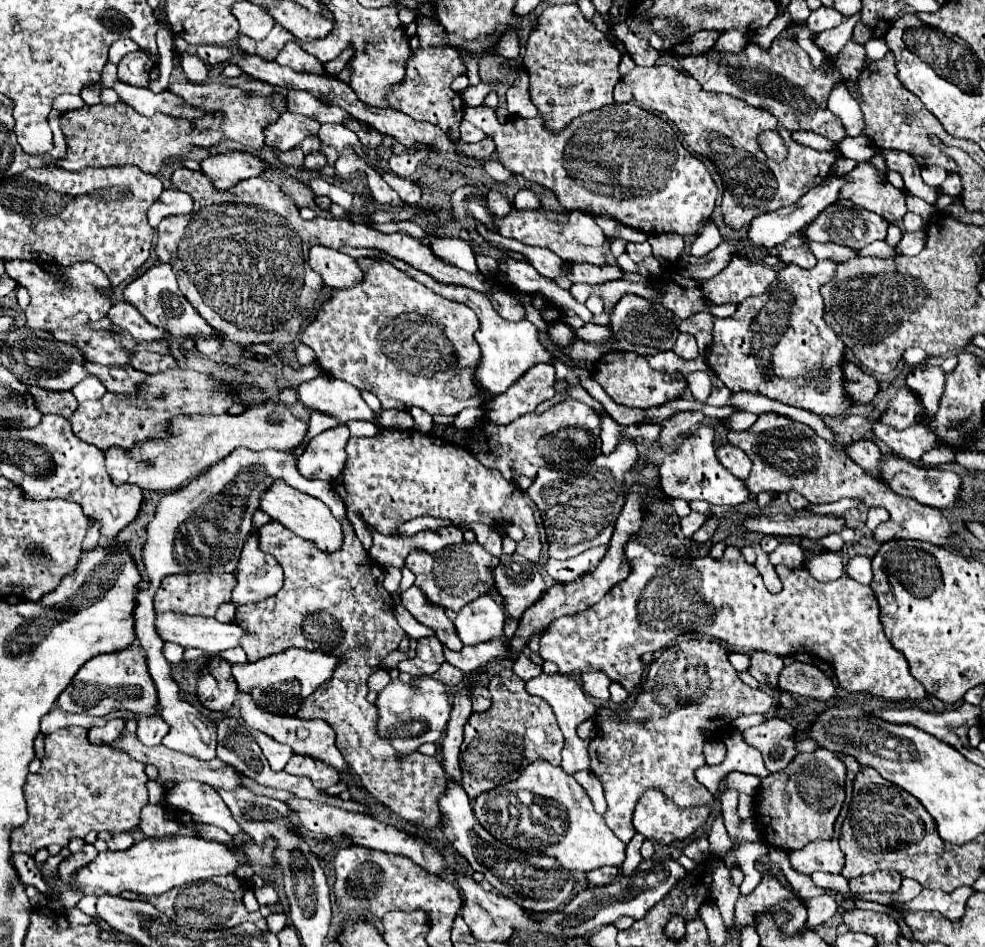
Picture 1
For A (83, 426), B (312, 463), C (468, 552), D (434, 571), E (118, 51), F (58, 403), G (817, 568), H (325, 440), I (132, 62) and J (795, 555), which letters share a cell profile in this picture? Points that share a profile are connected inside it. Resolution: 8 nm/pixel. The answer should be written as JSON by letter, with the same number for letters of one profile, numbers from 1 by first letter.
{"A":1,"B":2,"C":3,"D":3,"E":4,"F":5,"G":6,"H":2,"I":7,"J":8}

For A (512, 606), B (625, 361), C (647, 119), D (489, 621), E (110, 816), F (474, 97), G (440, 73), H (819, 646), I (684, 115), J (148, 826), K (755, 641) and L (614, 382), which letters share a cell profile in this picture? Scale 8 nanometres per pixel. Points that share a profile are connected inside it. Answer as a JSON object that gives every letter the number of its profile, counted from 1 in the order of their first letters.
{"A":1,"B":2,"C":3,"D":4,"E":5,"F":6,"G":7,"H":8,"I":9,"J":10,"K":8,"L":2}

